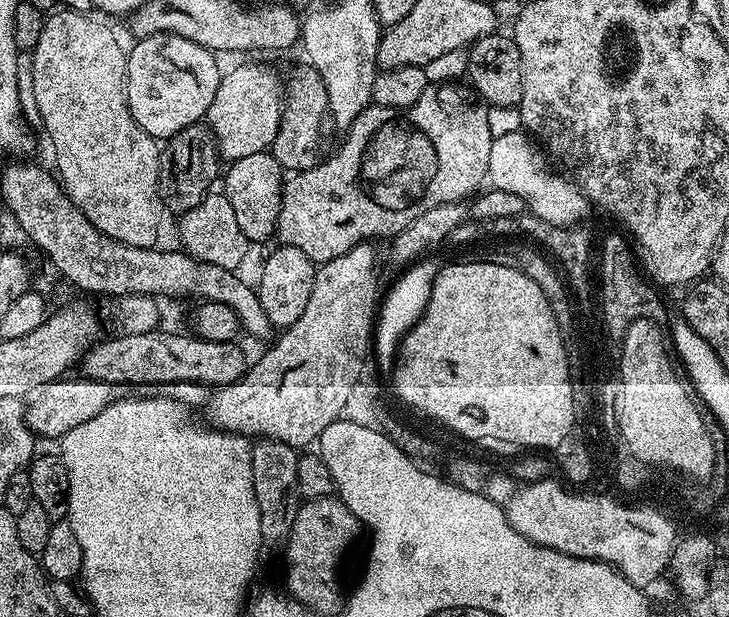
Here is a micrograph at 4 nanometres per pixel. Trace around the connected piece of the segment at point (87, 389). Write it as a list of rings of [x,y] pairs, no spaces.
[[[61,378],[44,385],[27,401],[24,423],[32,431],[33,437],[45,436],[52,442],[59,441],[61,436],[74,430],[74,426],[82,426],[82,422],[90,422],[94,414],[102,414],[102,410],[106,410],[106,406],[110,406],[113,400],[122,400],[126,396],[126,388],[123,384],[111,385],[87,378],[68,379]]]

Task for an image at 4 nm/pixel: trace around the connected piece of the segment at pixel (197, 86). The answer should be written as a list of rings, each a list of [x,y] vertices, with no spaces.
[[[169,32],[146,36],[137,39],[135,43],[128,52],[128,105],[134,122],[138,122],[146,134],[156,137],[160,142],[176,136],[192,124],[201,123],[207,117],[210,102],[214,102],[222,75],[222,68],[216,65],[217,57],[214,53],[198,46],[198,42],[190,42],[190,38]]]

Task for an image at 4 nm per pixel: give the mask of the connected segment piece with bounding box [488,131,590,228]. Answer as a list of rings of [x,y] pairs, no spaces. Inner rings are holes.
[[[523,131],[502,134],[495,137],[490,146],[488,180],[491,187],[510,190],[524,197],[527,211],[538,219],[556,227],[579,225],[588,216],[588,208],[590,209],[588,197],[567,175],[559,171],[551,172],[548,164],[550,165],[549,157],[537,147],[531,135]]]

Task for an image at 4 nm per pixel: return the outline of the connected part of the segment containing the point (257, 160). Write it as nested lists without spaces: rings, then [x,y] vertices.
[[[271,151],[238,158],[231,161],[227,167],[228,173],[225,171],[222,176],[222,182],[224,180],[222,195],[230,202],[242,234],[246,234],[246,238],[253,245],[273,239],[276,236],[278,214],[284,197],[285,169],[276,161]]]

